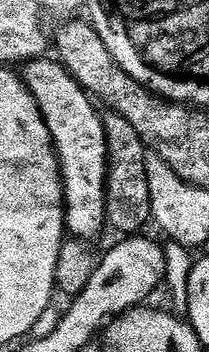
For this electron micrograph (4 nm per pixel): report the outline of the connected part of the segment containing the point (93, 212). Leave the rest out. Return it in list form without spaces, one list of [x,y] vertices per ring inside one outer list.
[[[55,58],[33,59],[25,62],[23,67],[23,81],[34,97],[56,147],[60,182],[64,185],[64,226],[67,234],[73,240],[91,241],[106,227],[104,188],[108,182],[108,142],[101,112],[96,112],[93,96]]]

